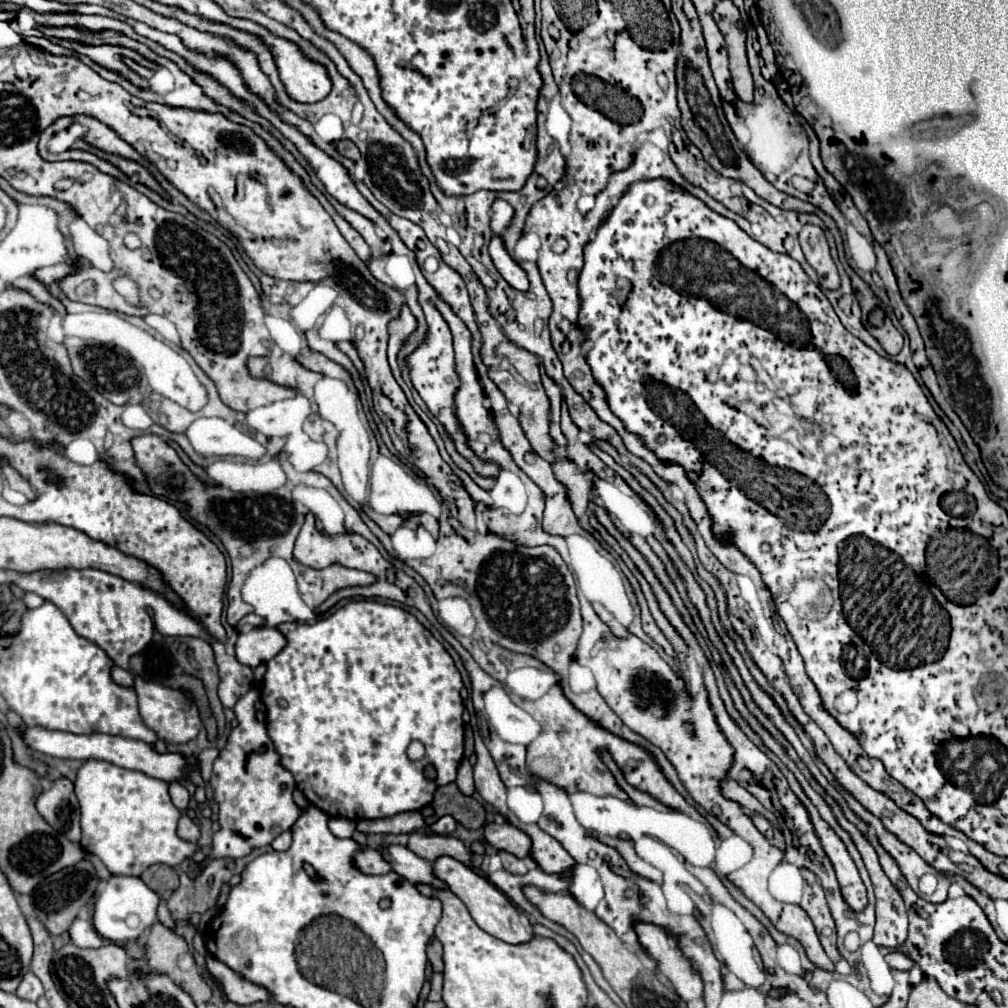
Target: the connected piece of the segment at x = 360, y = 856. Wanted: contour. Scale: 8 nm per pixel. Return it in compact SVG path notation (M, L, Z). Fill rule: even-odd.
M363 847L355 853L353 857L353 865L361 871L361 873L371 873L371 875L379 875L379 873L389 873L391 865L381 857L379 851L371 849L371 847Z

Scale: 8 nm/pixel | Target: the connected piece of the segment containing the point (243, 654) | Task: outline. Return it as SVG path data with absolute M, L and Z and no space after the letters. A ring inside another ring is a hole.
M255 627L239 635L235 643L235 657L239 663L255 669L257 665L273 659L285 645L287 641L277 629Z

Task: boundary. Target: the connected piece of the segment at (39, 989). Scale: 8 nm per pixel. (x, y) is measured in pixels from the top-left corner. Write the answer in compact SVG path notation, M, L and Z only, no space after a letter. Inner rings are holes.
M31 971L23 977L23 983L17 989L17 997L27 1001L37 1001L39 997L43 997L43 985Z

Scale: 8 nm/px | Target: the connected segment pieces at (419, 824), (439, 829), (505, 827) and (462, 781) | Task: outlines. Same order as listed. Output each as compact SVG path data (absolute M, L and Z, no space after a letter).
M409 811L375 821L359 821L357 829L363 833L411 833L411 831L426 827L419 811Z
M445 815L445 817L441 817L437 823L433 823L431 829L433 829L435 833L439 833L439 835L451 835L453 829L455 829L455 825L457 825L455 819L449 817L449 815Z
M489 823L485 825L485 841L493 849L501 849L513 853L517 857L527 857L531 851L531 839L509 823Z
M463 759L463 761L461 761L455 783L457 783L457 787L461 789L461 793L463 793L463 795L471 796L475 792L473 767L471 767L471 763L469 763L467 759Z

